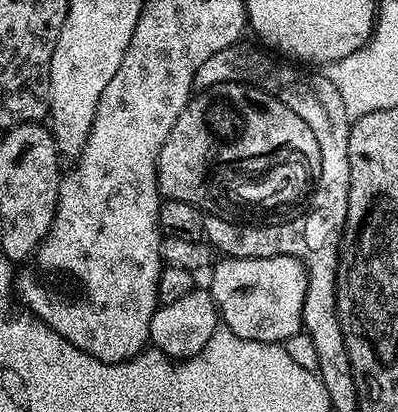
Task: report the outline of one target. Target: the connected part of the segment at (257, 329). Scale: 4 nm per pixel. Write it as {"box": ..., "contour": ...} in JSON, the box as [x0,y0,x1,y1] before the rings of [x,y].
{"box":[208,255,306,345],"contour":[[[273,255],[259,259],[222,257],[219,260],[209,272],[208,290],[218,306],[225,330],[248,341],[279,345],[303,330],[306,266],[299,259],[291,255]]]}

